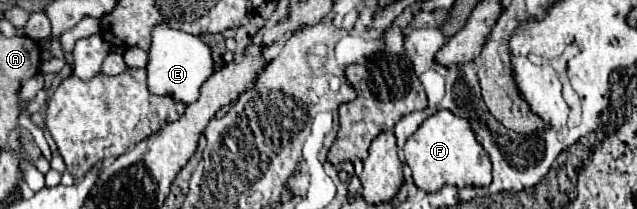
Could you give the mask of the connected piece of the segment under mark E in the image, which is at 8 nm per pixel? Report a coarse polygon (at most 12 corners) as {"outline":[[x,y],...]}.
{"outline":[[153,30],[147,86],[191,104],[215,72],[211,48]]}

